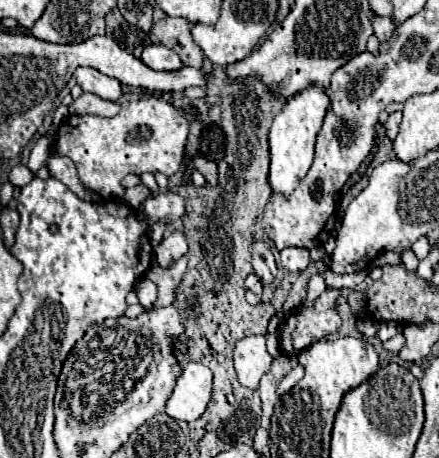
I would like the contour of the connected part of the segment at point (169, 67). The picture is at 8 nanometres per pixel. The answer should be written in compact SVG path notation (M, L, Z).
M151 45L151 47L145 47L143 53L141 53L141 61L155 69L155 71L175 71L175 69L181 69L183 63L181 59L177 57L175 51L163 47L163 45Z

